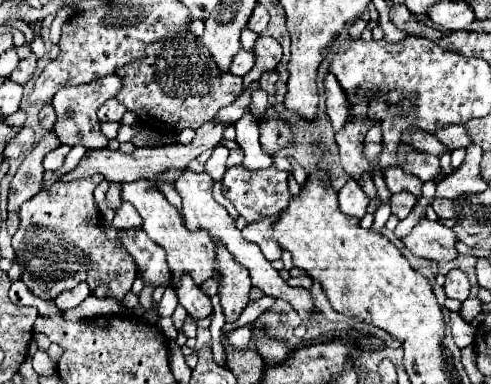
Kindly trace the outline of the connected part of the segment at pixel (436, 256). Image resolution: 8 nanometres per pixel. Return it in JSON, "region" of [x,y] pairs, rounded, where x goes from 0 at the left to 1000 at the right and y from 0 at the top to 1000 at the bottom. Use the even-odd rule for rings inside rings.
{"region":[[[855,573],[851,589],[839,594],[839,604],[827,620],[819,620],[819,630],[843,667],[872,672],[884,682],[912,682],[933,667],[933,620],[925,599],[900,589],[892,573]]]}

